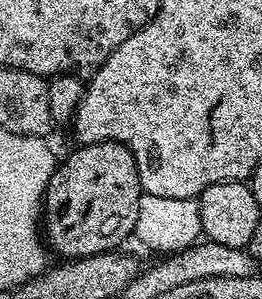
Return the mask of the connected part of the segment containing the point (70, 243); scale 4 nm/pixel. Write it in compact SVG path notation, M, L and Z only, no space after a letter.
M100 141L91 145L77 145L74 150L74 153L60 158L51 179L45 184L43 237L48 248L52 252L54 249L61 259L94 257L124 246L121 244L134 236L139 219L139 199L143 192L135 159L123 143Z

